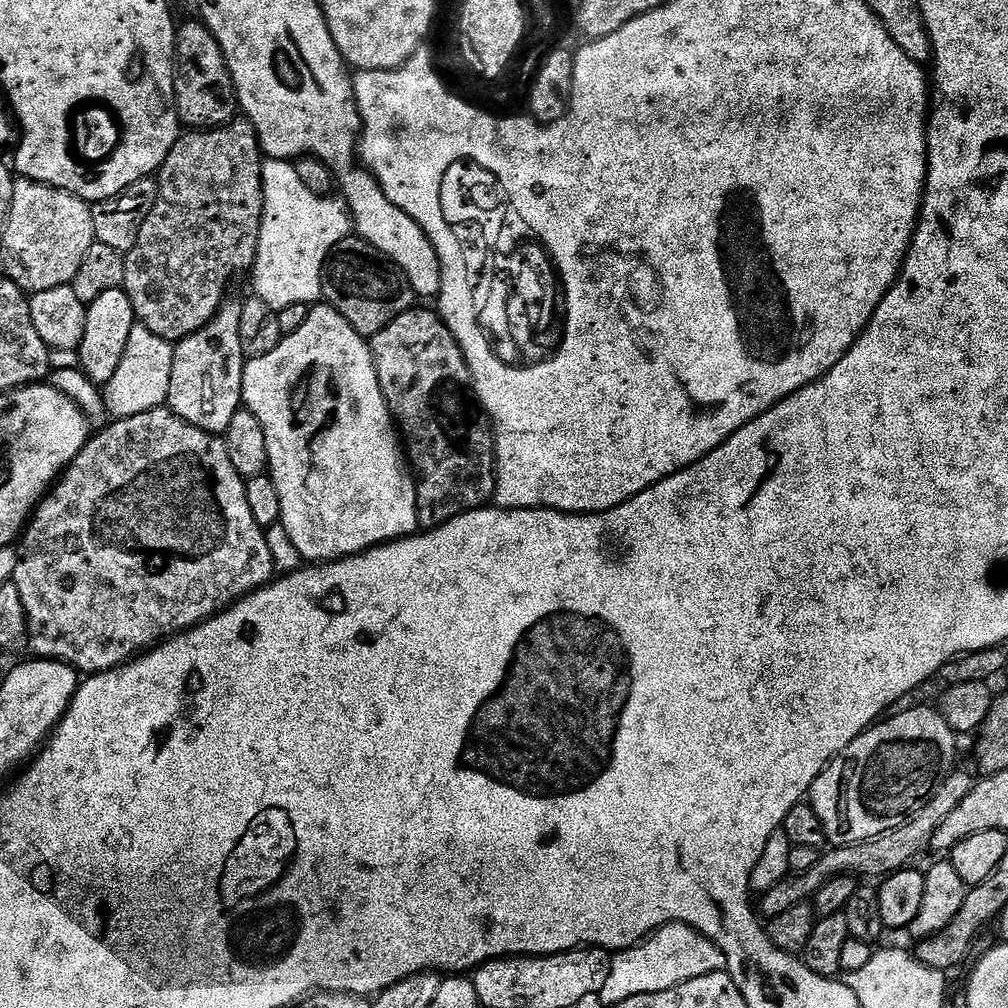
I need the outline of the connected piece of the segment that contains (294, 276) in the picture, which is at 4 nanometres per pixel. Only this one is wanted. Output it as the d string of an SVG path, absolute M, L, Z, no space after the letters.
M264 160L262 170L262 182L264 183L264 213L262 214L262 226L258 238L258 250L256 262L252 266L250 279L254 287L254 295L266 306L277 310L295 304L315 305L321 299L320 295L320 269L328 258L328 253L338 242L347 240L353 231L354 225L347 211L328 212L328 196L319 196L306 186L302 186L302 178L298 178L298 170L295 163L287 160Z

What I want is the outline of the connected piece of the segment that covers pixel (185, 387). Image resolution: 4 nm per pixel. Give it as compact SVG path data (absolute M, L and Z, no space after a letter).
M225 299L216 316L202 330L190 334L173 347L174 366L170 366L170 394L167 407L174 415L198 426L204 432L223 434L236 412L241 411L244 391L244 365L242 338L238 338L238 325L242 318L239 299Z

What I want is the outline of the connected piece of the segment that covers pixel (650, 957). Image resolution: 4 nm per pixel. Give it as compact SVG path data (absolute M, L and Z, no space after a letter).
M668 924L651 936L645 936L633 948L617 951L612 957L610 974L606 986L598 993L598 1000L608 1006L626 1002L626 998L638 994L654 994L670 990L682 982L702 978L706 974L723 972L727 969L728 959L701 932L695 932L691 924Z

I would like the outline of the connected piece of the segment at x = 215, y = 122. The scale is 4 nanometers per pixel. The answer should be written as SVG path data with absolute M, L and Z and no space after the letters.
M193 18L176 29L176 113L188 130L207 130L231 124L238 112L236 84L226 66L222 46L199 19Z

